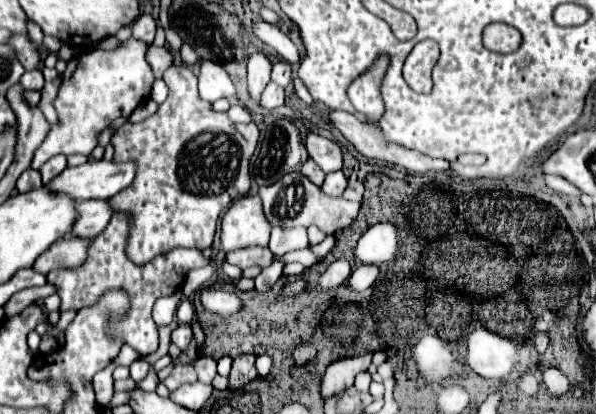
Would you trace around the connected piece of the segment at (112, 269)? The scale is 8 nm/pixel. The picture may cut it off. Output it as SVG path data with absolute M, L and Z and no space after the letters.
M119 211L111 217L107 229L95 237L87 263L77 267L77 269L55 269L47 275L47 283L55 285L57 295L61 297L61 313L69 309L81 309L81 307L95 304L99 300L99 295L105 289L124 290L131 295L131 309L121 319L121 321L111 321L109 329L115 337L121 337L124 344L128 344L141 355L146 356L157 351L157 325L151 317L151 309L157 299L175 295L185 279L187 273L199 267L207 267L211 261L203 257L201 251L197 249L173 249L165 255L155 257L153 261L145 265L135 265L127 257L127 239L129 239L129 229L131 229L131 215Z

